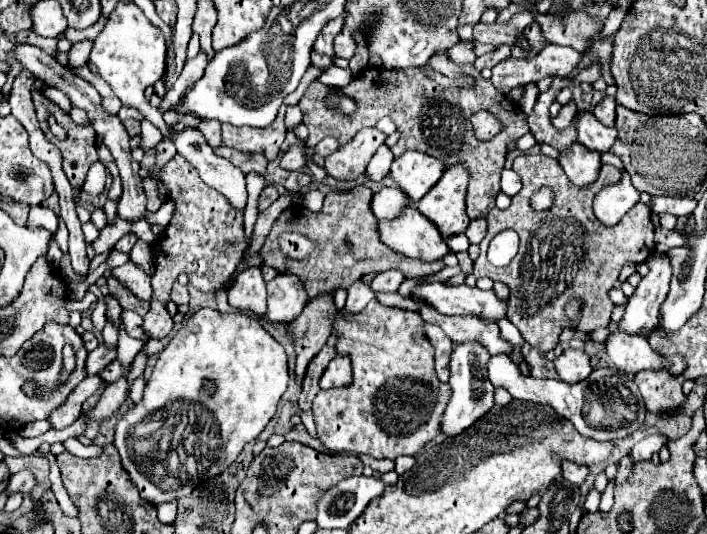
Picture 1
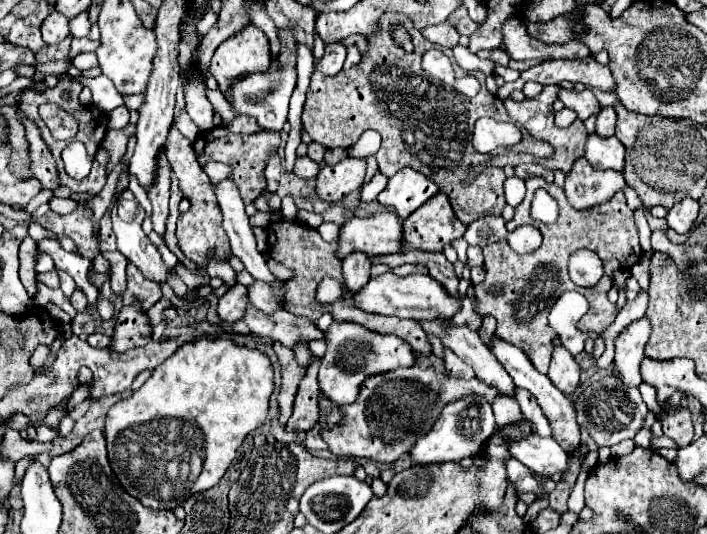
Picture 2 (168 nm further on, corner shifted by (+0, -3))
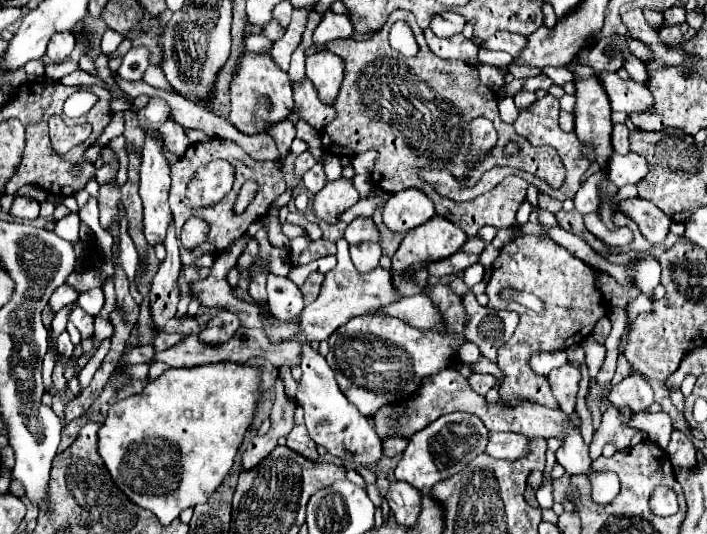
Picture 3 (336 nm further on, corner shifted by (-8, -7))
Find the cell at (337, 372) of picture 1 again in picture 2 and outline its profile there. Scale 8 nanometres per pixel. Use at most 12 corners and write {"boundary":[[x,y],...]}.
{"boundary":[[332,323],[318,381],[338,405],[364,377],[408,367],[412,347],[358,323]]}

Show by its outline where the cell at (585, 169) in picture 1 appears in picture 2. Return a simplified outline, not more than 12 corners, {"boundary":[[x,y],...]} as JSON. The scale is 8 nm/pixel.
{"boundary":[[584,157],[566,177],[574,209],[608,201],[626,185],[618,171],[596,171]]}

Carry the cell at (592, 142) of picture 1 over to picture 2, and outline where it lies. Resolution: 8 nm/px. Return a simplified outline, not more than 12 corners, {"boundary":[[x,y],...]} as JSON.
{"boundary":[[590,133],[584,157],[594,169],[624,169],[624,145]]}

